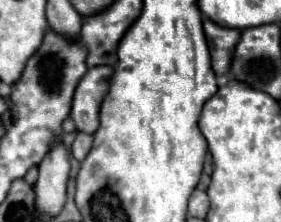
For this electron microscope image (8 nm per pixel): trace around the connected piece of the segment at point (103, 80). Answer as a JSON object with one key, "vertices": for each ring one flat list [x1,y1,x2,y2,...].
{"vertices":[[108,65,92,67,78,83,72,101,72,113,70,113,78,131,94,133,98,129,98,111,104,95,108,93,108,79,112,71,114,69]]}

